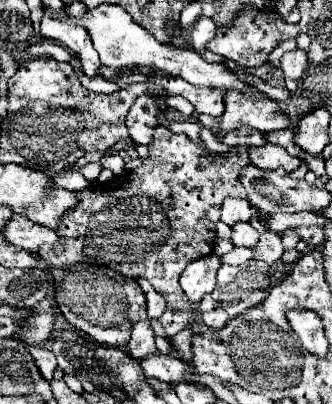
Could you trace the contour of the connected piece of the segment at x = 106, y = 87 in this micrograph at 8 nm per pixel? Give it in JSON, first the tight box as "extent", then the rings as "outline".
{"extent":[75,70,120,92],"outline":[[[75,70],[75,72],[78,74],[82,86],[86,86],[88,90],[94,90],[94,92],[116,92],[116,90],[120,90],[120,86],[116,86],[112,80],[106,80],[106,78],[102,76],[102,72],[100,72],[100,76],[96,74],[94,78],[88,78],[88,76],[80,70]]]}

